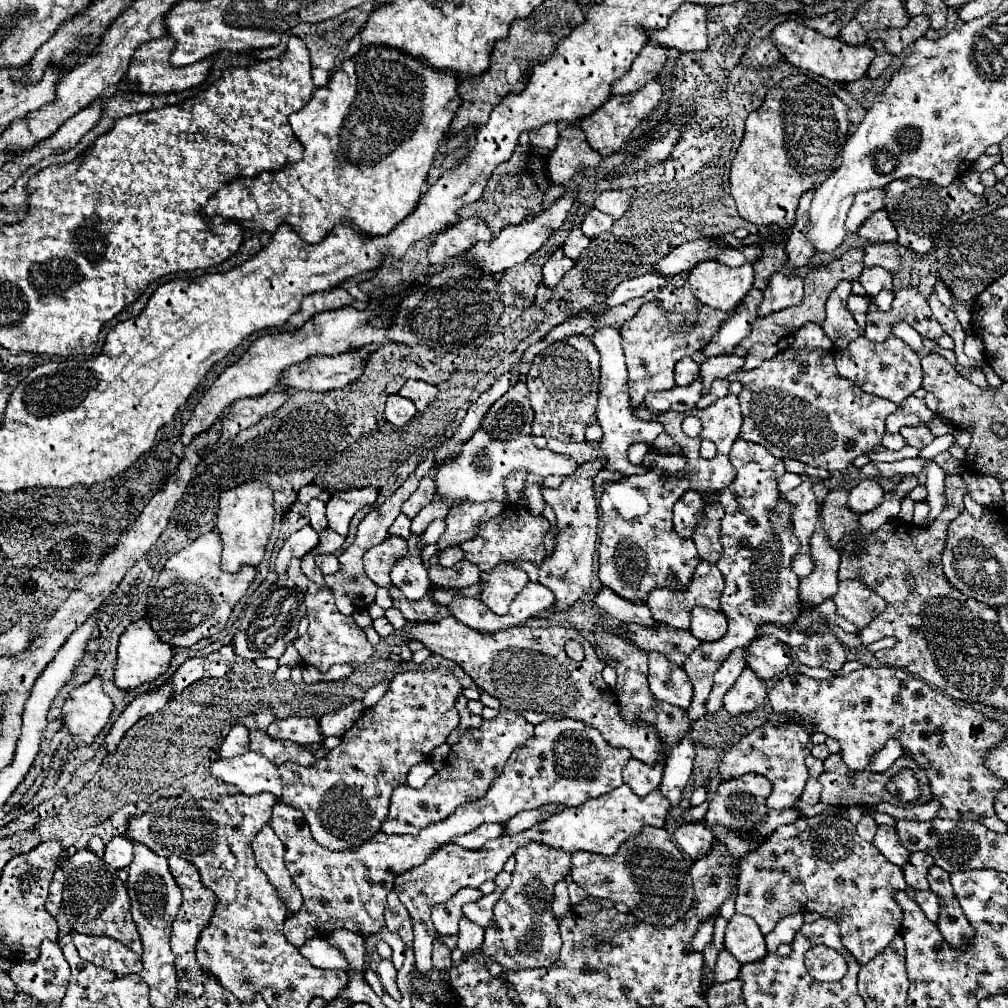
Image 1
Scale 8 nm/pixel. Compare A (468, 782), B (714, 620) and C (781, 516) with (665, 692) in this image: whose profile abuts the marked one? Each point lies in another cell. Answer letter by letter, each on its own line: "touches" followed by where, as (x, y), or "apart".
A: apart
B: apart
C: touches (691, 685)

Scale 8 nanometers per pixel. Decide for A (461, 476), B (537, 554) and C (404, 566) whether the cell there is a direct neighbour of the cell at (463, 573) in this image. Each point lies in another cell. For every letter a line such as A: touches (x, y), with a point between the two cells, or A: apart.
A: apart
B: touches (474, 564)
C: touches (429, 578)

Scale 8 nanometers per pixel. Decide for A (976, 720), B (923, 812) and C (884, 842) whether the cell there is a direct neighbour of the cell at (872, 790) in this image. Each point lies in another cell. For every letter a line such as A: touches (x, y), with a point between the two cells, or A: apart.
A: touches (925, 769)
B: touches (875, 804)
C: apart

